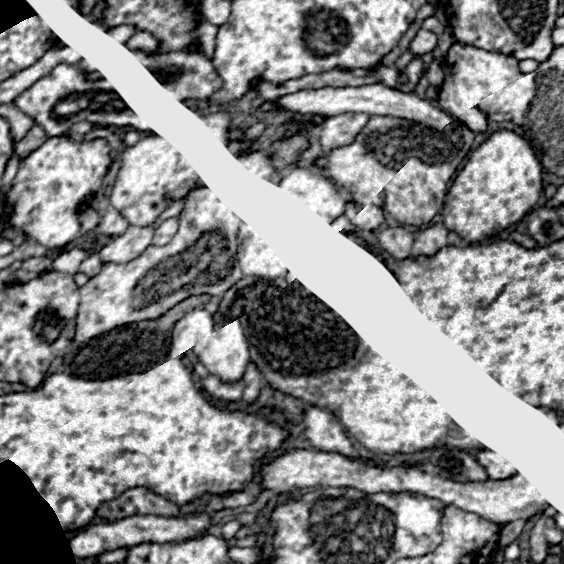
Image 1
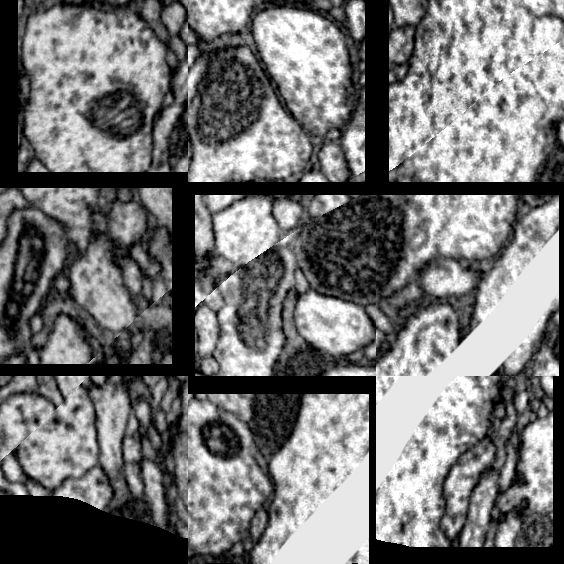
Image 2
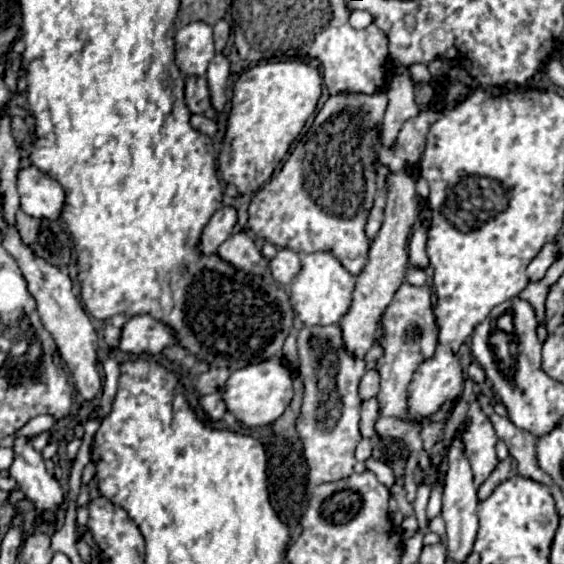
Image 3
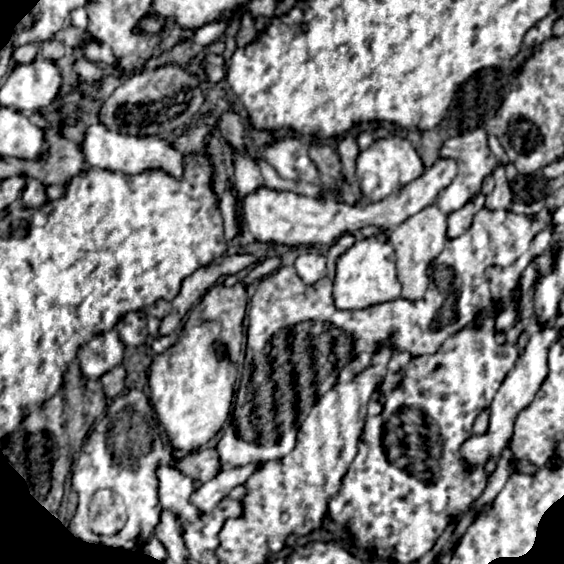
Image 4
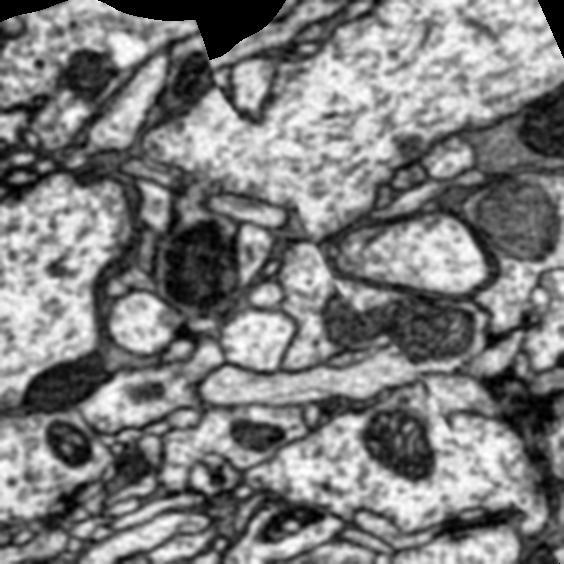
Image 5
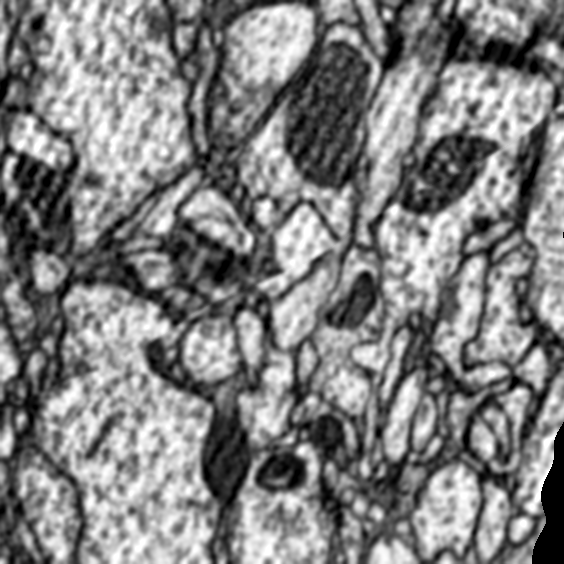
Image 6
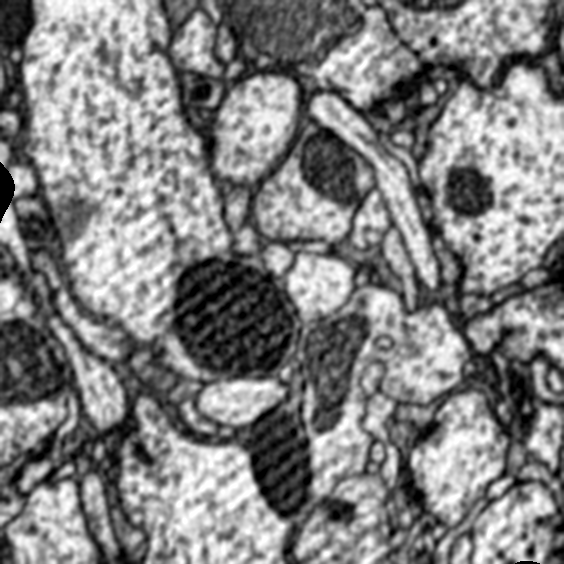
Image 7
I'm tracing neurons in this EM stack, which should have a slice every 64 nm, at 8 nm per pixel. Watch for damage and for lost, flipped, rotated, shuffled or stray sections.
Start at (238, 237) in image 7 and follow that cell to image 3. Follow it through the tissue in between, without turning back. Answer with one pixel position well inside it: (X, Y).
(238, 251)

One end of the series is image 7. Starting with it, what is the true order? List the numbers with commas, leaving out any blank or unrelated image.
7, 1, 2, 3, 5, 6, 4

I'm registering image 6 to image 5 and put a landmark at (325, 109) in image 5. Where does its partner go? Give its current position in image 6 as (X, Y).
(85, 80)

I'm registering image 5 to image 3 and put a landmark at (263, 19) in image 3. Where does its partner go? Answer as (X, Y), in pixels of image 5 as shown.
(504, 209)

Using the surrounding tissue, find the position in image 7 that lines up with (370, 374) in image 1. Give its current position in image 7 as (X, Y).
(157, 269)

